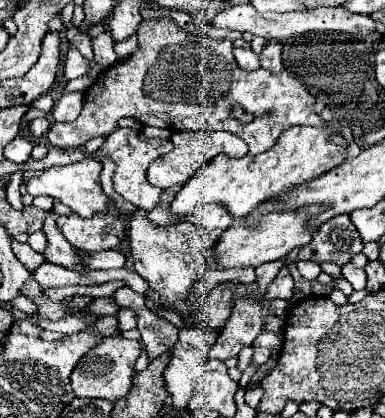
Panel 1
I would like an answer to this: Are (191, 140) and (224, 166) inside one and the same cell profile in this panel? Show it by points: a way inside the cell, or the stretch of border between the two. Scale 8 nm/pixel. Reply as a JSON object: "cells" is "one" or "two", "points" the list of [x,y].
{"cells":"two","points":[[181,186],[204,163],[210,162],[218,155],[226,154],[230,157],[240,158],[248,154]]}

